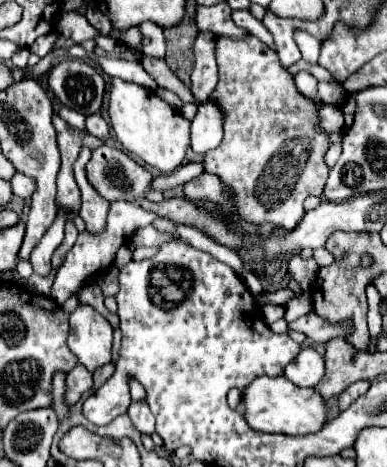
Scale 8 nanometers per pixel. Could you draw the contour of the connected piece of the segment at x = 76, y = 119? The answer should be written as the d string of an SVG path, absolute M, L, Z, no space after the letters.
M47 89L47 93L49 93L49 99L51 99L51 105L53 105L53 111L55 111L55 113L59 113L61 118L68 122L71 127L76 127L80 131L86 131L85 115L78 111L69 111L69 107L61 107L61 105L57 103L57 99L53 99L53 93L51 93L49 89Z

